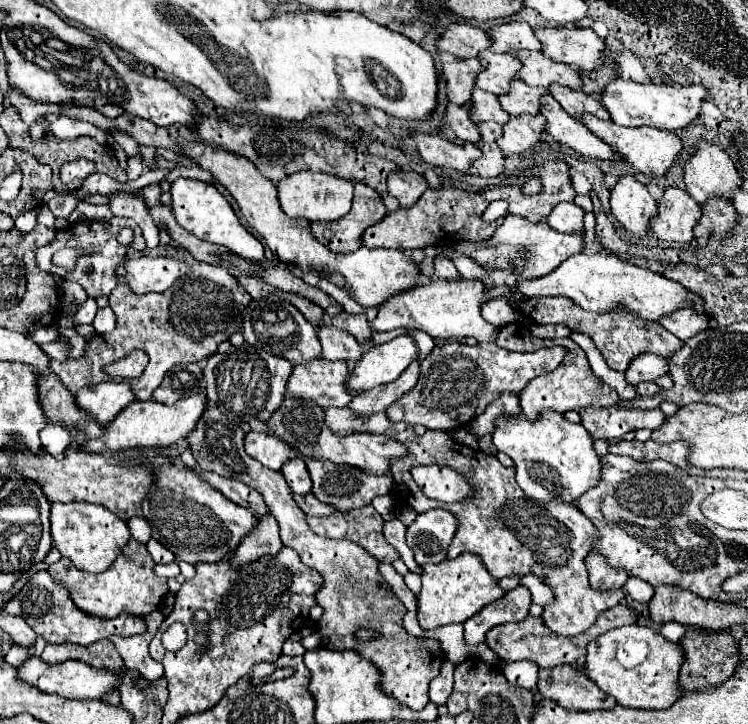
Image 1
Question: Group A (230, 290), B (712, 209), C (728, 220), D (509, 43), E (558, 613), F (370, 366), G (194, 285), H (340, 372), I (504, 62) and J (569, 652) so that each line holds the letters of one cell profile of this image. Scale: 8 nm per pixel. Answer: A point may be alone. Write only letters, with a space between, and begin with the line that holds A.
A G
B C
D
E
F
H
I
J

